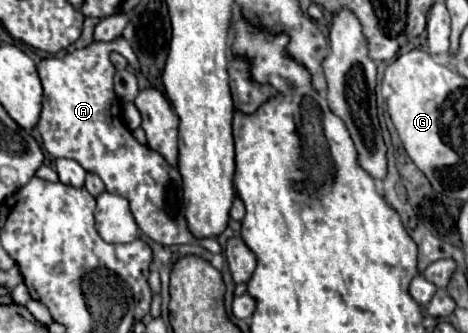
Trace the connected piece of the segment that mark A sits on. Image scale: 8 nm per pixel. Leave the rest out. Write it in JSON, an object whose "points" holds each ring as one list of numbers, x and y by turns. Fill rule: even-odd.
{"points":[[118,37,112,42,92,42,90,46,82,50,74,50,72,54,66,54,64,58,44,58,38,64,38,76,42,80,44,88,44,102,42,102,42,114,38,120,38,132,42,136,44,148,54,156,54,158,72,158,84,166,86,172,94,172,102,178,106,190,110,194,124,196,130,202,130,210,134,214,134,220,138,228,152,238,158,244,170,246,170,244,200,244,208,248,208,238,196,238,186,222,184,216,184,202,182,202,182,180,178,168,172,168,164,156,154,152,148,146,142,146,132,132,126,128,122,122,122,110,120,110,120,100,114,94,114,72,112,72,112,62,108,54,114,50,123,55,130,66,139,70,138,58,130,44,122,37]]}

